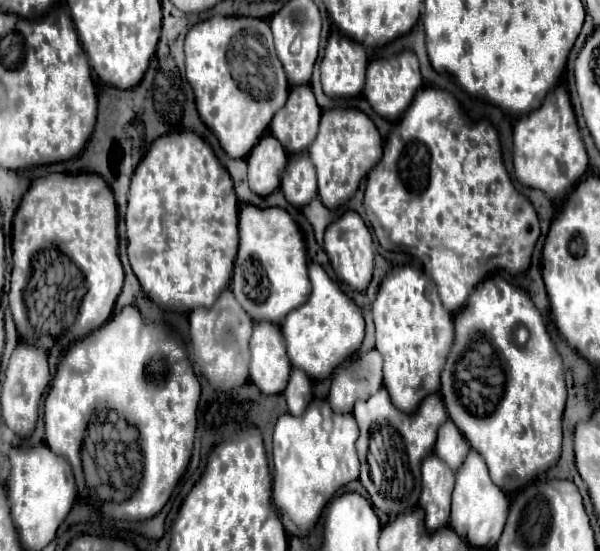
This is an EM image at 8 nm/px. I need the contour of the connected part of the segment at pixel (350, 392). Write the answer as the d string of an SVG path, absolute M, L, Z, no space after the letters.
M376 349L370 353L356 353L334 371L328 403L338 413L352 413L354 403L358 399L368 399L370 395L374 395L378 387L382 387L382 355Z

